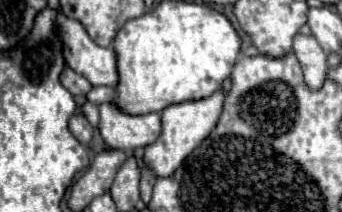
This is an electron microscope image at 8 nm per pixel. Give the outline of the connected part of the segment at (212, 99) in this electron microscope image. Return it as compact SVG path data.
M220 88L218 92L204 100L192 100L164 108L162 134L154 144L144 148L144 162L156 172L156 176L172 176L172 172L184 162L184 158L192 154L192 150L212 132L212 128L216 128L216 120L220 120L220 112L224 106L224 96L226 90Z

